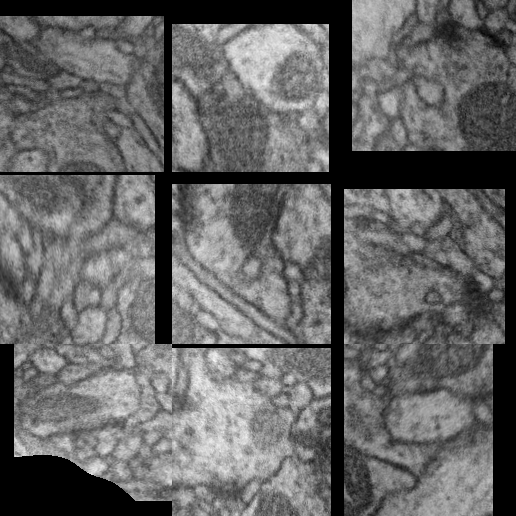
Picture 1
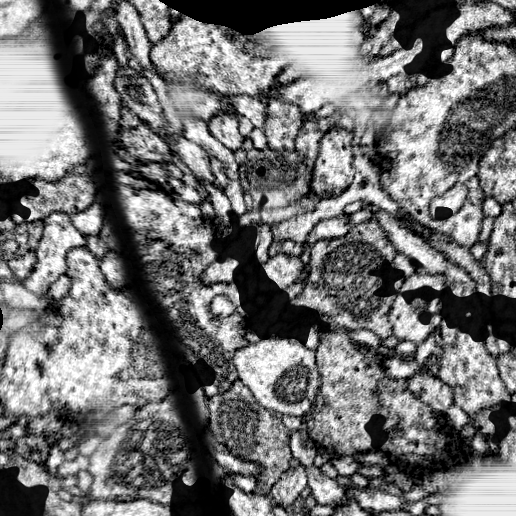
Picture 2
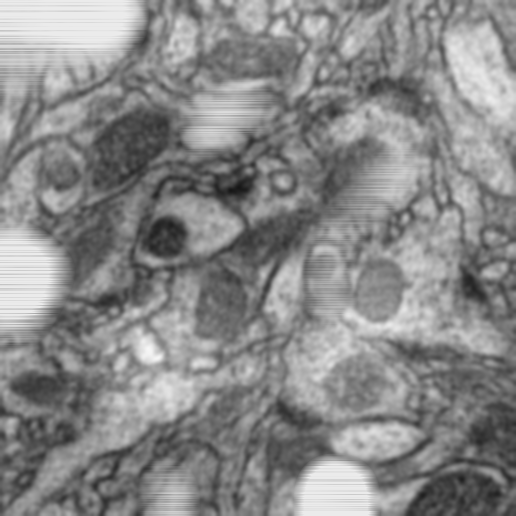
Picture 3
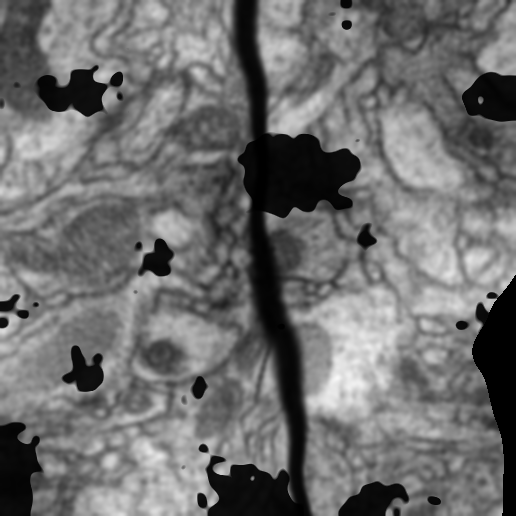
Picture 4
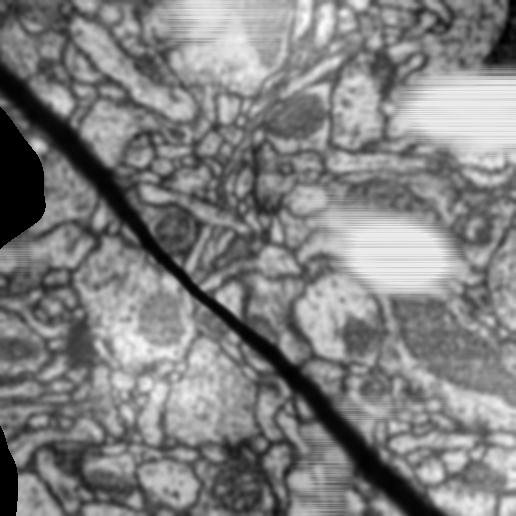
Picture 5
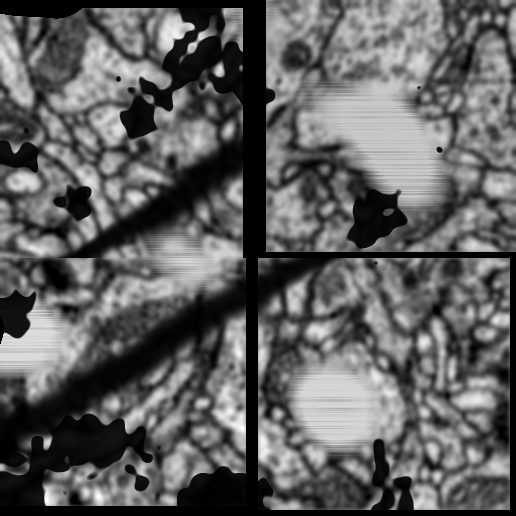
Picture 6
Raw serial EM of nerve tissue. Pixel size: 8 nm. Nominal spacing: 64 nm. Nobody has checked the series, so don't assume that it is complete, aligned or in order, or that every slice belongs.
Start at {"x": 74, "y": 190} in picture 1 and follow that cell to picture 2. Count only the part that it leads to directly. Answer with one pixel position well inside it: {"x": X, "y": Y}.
{"x": 273, "y": 179}

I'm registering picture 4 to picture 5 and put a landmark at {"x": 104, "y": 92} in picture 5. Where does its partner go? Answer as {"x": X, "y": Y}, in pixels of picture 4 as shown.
{"x": 354, "y": 100}

